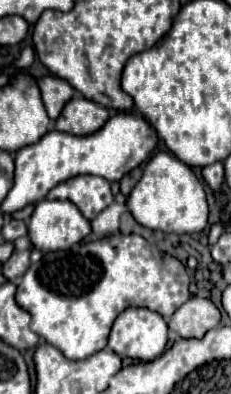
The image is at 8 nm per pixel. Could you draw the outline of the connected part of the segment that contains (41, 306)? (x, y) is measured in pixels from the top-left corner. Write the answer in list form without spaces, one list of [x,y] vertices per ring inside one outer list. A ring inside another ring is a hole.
[[[116,234],[88,244],[76,244],[70,250],[44,252],[42,260],[32,264],[18,284],[16,302],[32,314],[30,326],[40,338],[62,350],[64,356],[70,360],[84,360],[94,352],[106,348],[108,334],[120,312],[130,306],[144,306],[162,314],[168,320],[190,298],[188,284],[188,272],[178,258],[160,252],[142,236]]]

